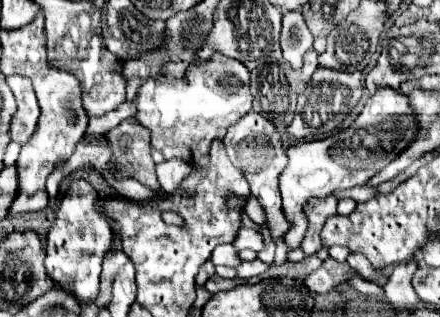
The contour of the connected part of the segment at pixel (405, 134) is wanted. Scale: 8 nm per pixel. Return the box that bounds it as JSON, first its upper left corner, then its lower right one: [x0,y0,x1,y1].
[279,88,415,250]

